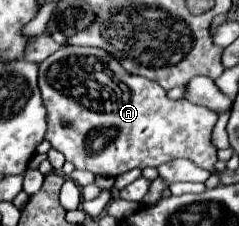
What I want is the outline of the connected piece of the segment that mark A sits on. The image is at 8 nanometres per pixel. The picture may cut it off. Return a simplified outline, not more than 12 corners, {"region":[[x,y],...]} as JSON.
{"region":[[98,47],[40,63],[44,139],[118,177],[214,171],[218,115]]}

